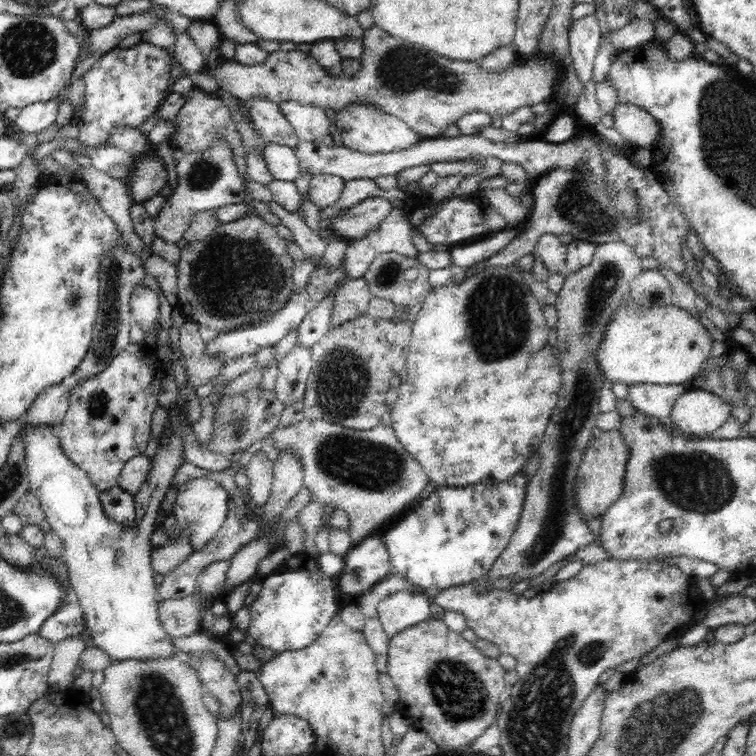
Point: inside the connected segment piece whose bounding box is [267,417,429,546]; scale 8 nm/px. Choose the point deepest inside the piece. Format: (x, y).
(367, 473)

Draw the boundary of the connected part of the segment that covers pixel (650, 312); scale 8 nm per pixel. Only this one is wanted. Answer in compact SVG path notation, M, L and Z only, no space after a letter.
M631 302L612 316L596 355L606 383L685 385L711 358L712 342L714 339L708 329L682 308L673 305L642 307Z

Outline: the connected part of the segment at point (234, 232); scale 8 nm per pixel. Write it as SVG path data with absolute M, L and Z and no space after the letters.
M252 213L247 217L241 218L239 221L228 222L227 224L221 224L218 226L211 236L208 236L204 241L200 241L196 245L184 246L181 252L180 263L178 264L178 276L177 276L177 296L179 303L177 305L177 312L179 317L197 322L199 325L208 326L214 331L219 333L228 332L230 330L236 330L237 327L246 326L246 324L256 324L256 322L262 322L266 318L270 318L272 314L280 311L291 298L291 295L295 292L294 280L292 279L292 273L294 268L294 260L288 252L288 245L286 240L280 237L280 234L275 230L275 226L267 224L260 215Z

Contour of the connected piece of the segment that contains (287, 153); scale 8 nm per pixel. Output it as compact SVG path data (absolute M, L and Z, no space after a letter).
M266 142L262 155L264 155L269 173L274 179L290 182L299 177L295 148Z

